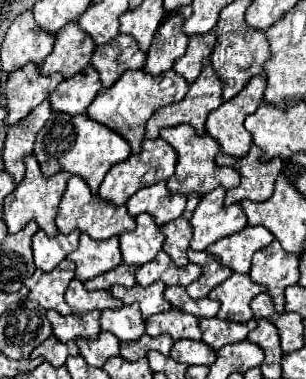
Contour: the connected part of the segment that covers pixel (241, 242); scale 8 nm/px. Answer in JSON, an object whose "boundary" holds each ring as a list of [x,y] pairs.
{"boundary":[[[246,226],[238,234],[230,234],[218,242],[214,242],[208,252],[218,256],[224,266],[228,266],[232,272],[248,274],[250,260],[256,250],[262,250],[270,246],[274,240],[272,232],[266,228],[252,228]]]}

